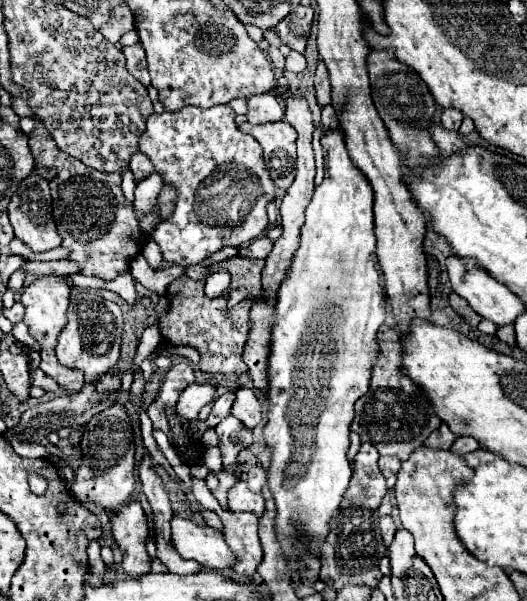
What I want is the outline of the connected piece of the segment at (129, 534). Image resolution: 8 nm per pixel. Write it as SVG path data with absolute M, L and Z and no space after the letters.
M138 501L122 505L112 515L112 533L124 555L122 569L130 577L142 577L150 573L150 555L146 551L148 521Z

